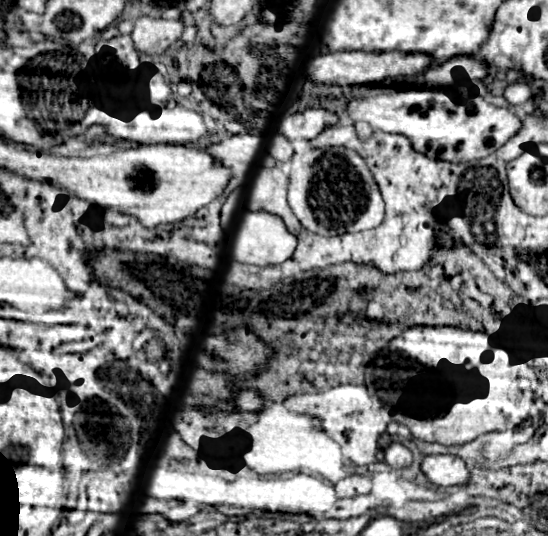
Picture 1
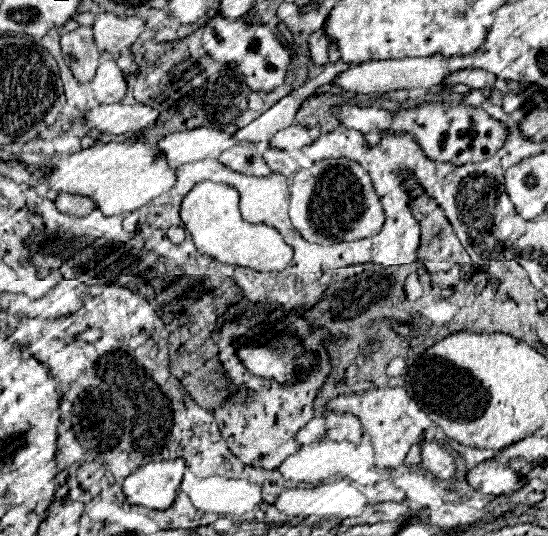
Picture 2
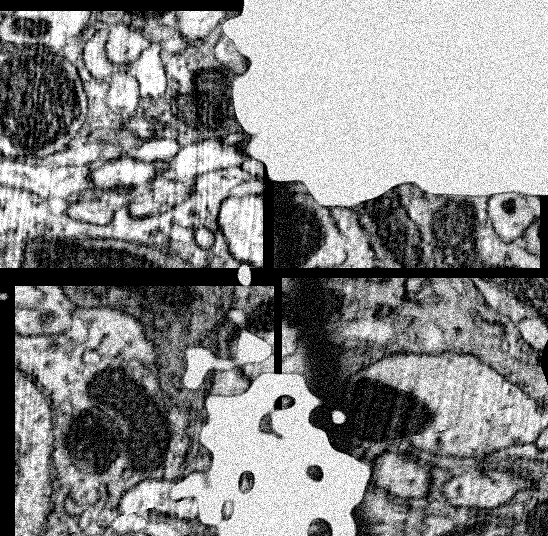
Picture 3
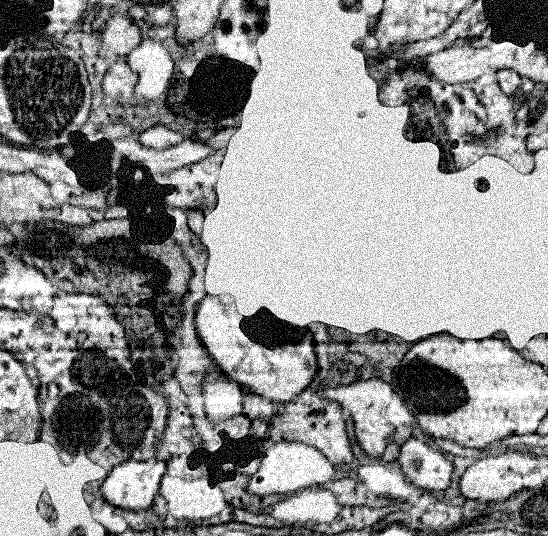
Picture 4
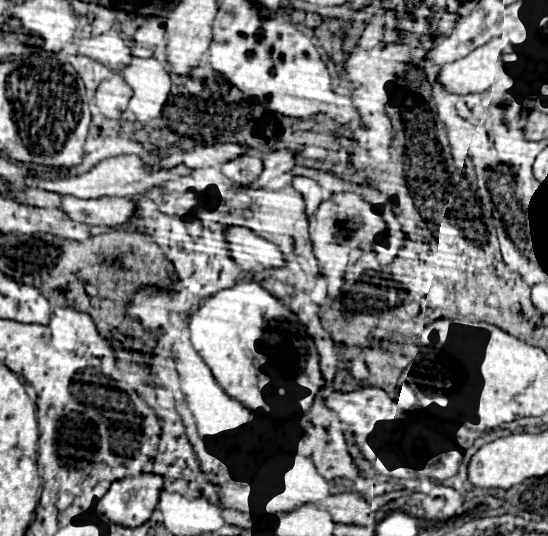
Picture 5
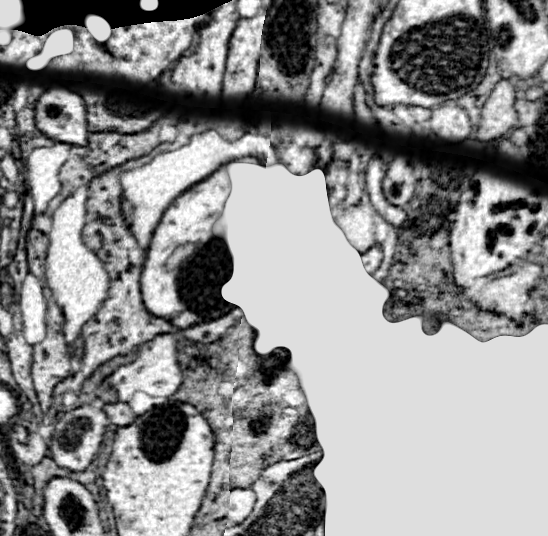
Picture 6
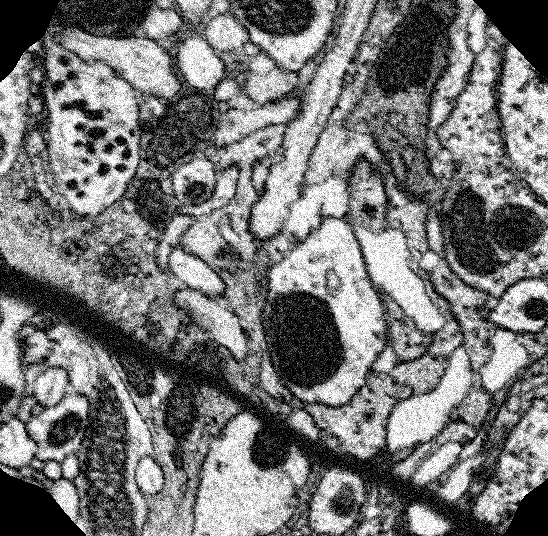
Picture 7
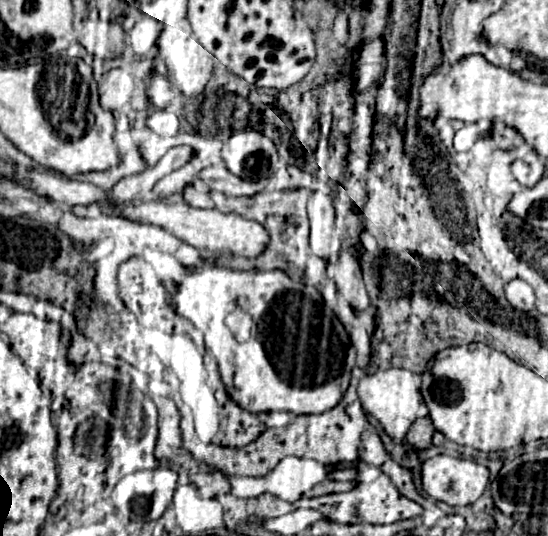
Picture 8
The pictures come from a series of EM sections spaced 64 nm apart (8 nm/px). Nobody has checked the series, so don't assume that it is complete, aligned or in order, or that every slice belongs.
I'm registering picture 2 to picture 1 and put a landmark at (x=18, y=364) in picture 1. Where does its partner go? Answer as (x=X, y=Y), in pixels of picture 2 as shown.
(x=21, y=356)

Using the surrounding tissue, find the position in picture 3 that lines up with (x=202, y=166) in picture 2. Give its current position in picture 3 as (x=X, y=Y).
(x=232, y=174)

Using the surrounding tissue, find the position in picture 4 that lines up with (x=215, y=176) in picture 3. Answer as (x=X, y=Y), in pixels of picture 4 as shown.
(x=207, y=167)

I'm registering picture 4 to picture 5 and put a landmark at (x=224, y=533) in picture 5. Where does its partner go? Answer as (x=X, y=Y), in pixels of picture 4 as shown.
(x=226, y=518)

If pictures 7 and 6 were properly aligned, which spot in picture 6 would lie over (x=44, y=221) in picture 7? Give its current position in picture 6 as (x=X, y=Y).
(x=497, y=301)

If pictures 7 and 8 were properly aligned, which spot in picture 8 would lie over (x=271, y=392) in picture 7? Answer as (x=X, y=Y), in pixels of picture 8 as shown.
(x=363, y=348)

